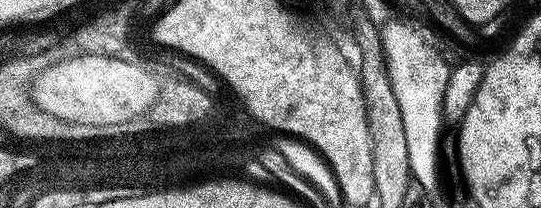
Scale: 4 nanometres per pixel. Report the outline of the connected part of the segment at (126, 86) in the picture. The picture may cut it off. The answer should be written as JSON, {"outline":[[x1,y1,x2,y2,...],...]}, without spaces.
{"outline":[[82,54,72,56,63,62,54,62,37,73,32,82,32,101,34,106,44,113,51,114,62,121,75,122,80,125,112,125,115,128,124,120,141,117,156,98,157,85,155,77,148,72,145,65,126,63,124,58,106,55]]}

